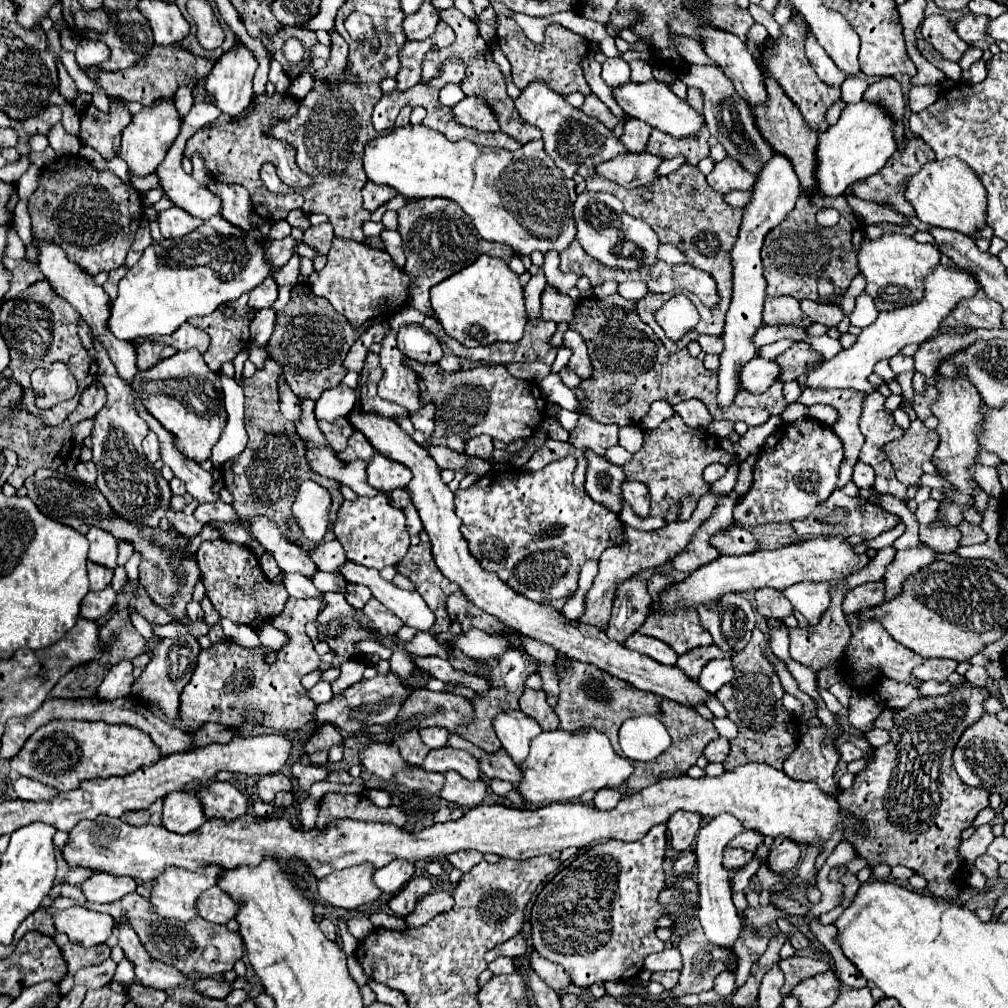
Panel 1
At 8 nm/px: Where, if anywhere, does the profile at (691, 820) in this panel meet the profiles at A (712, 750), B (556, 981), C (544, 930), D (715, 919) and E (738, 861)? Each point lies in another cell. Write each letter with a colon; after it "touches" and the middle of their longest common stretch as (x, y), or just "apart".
A: apart
B: apart
C: touches (665, 835)
D: touches (697, 835)
E: apart

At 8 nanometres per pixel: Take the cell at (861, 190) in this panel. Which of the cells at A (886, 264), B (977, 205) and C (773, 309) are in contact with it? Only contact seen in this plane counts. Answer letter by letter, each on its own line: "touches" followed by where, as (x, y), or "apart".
A: apart
B: touches (907, 181)
C: apart

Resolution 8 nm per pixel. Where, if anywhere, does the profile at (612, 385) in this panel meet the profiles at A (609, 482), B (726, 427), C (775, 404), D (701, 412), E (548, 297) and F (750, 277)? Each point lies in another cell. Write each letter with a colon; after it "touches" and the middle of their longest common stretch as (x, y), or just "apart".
A: apart
B: touches (723, 419)
C: touches (753, 406)
D: touches (700, 401)
E: touches (573, 314)
F: touches (717, 394)

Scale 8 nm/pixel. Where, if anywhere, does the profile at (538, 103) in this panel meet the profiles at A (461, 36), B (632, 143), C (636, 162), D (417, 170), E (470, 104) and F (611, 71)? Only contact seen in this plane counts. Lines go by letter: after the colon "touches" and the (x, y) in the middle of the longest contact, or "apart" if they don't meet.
A: touches (527, 121)
B: touches (624, 145)
C: touches (611, 159)
D: touches (550, 156)
E: apart
F: apart

